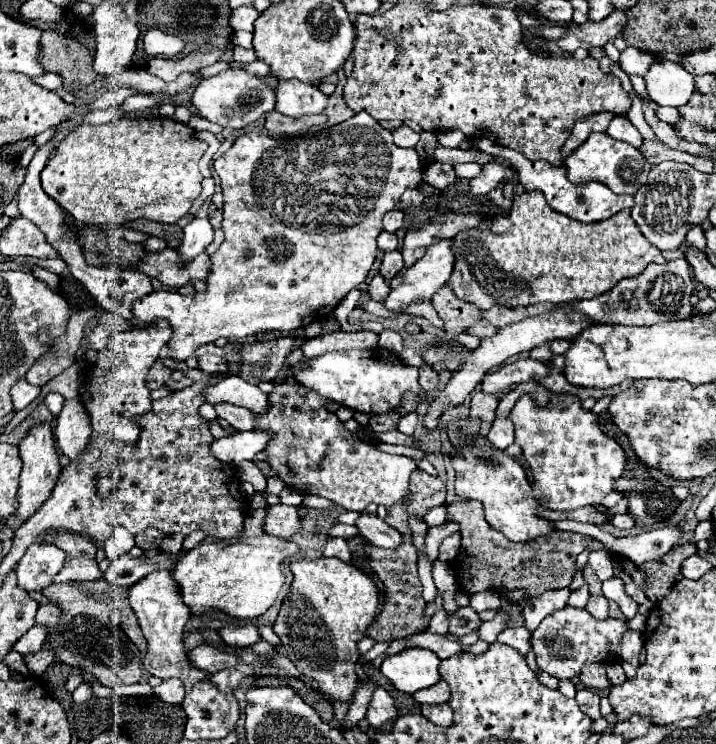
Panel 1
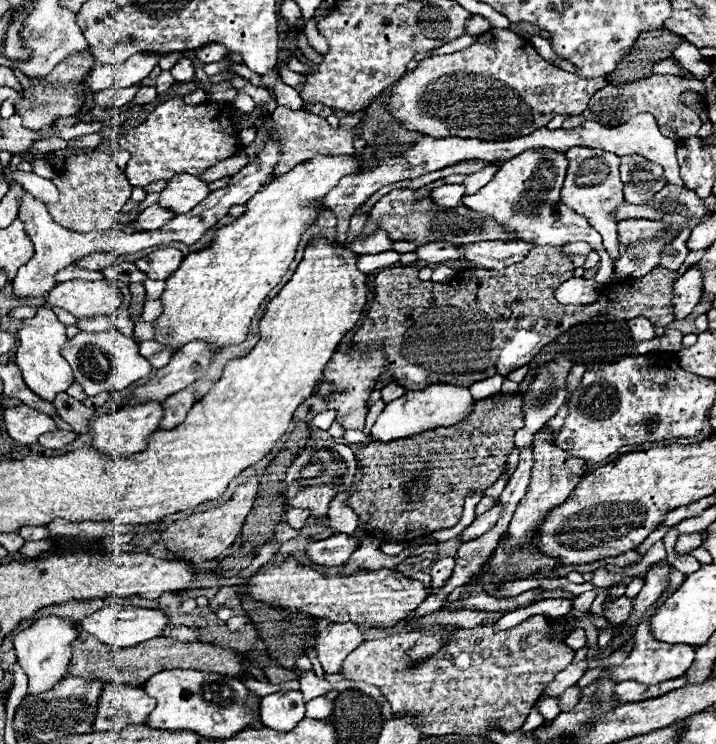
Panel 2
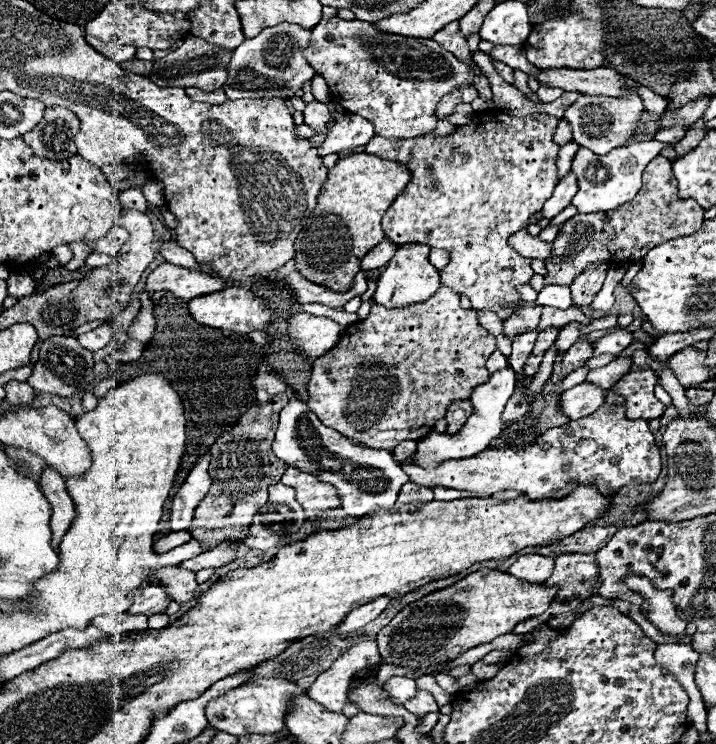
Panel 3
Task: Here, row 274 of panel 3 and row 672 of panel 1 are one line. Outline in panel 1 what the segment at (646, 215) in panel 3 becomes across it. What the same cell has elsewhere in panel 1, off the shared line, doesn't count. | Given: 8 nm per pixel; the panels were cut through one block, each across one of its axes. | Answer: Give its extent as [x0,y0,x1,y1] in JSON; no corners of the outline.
[532,608,628,680]

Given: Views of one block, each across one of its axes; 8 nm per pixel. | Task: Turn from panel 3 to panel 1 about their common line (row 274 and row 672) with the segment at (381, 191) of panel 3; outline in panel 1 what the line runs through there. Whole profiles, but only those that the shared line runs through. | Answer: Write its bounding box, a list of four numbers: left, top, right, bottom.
[272,556,378,700]

